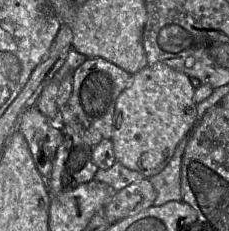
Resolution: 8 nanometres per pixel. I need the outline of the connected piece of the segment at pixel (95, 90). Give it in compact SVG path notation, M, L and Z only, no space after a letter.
M87 58L73 72L71 95L60 108L60 125L72 128L91 147L105 139L111 140L116 101L130 84L131 76L103 58Z

